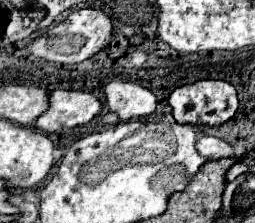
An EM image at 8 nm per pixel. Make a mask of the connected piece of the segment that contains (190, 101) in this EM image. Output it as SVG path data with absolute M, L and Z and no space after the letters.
M200 80L180 86L168 102L178 124L220 126L238 110L236 88L224 80Z

